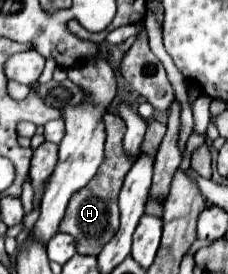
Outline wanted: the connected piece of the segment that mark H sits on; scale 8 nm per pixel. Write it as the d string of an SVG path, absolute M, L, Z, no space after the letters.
M104 115L104 123L106 123L106 157L96 173L96 177L92 179L92 183L88 183L84 189L80 189L78 193L72 195L66 215L60 223L60 231L62 233L70 233L76 239L76 251L80 255L98 255L102 251L102 243L106 245L118 231L120 227L120 211L118 211L118 193L122 189L124 177L130 171L132 163L122 147L122 139L126 133L126 125L122 123L122 119L118 115Z

